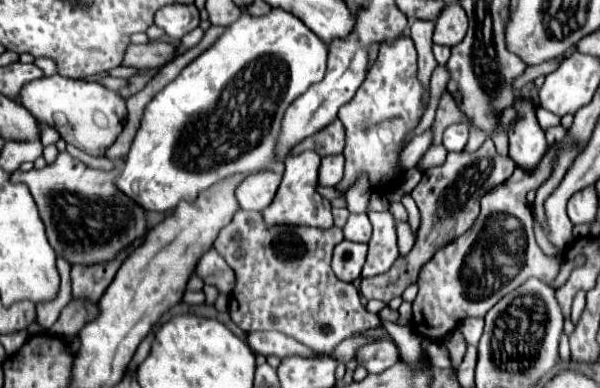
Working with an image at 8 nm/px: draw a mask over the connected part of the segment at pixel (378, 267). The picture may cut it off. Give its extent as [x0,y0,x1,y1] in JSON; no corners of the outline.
[361,211,399,277]

